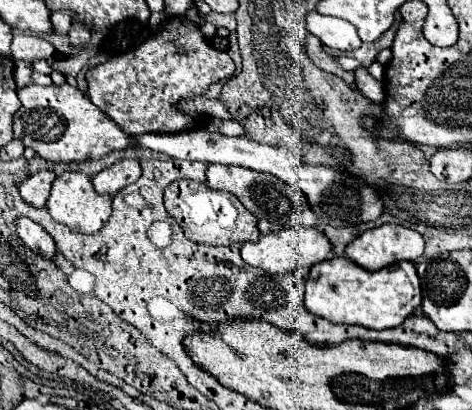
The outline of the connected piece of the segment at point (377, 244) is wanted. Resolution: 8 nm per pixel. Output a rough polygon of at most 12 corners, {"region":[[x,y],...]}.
{"region":[[384,224],[346,246],[344,258],[374,272],[424,252],[416,230]]}

